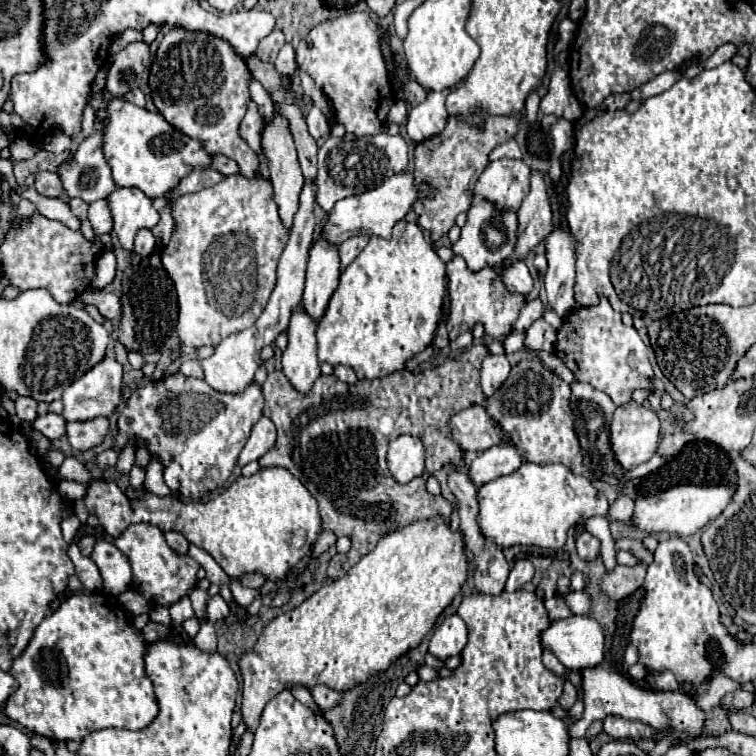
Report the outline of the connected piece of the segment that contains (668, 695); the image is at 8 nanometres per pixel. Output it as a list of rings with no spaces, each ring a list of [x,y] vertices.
[[[595,666],[595,668],[583,668],[577,670],[579,678],[581,678],[581,688],[583,688],[583,716],[581,720],[577,720],[571,728],[569,734],[573,738],[583,738],[589,724],[593,720],[603,720],[609,714],[617,714],[629,720],[639,720],[645,722],[653,728],[665,728],[665,726],[673,726],[679,732],[691,732],[695,736],[699,736],[703,722],[705,722],[705,714],[691,702],[691,698],[683,692],[663,692],[663,690],[649,690],[643,688],[639,684],[633,684],[629,678],[625,678],[621,672],[613,670],[613,668],[603,668],[603,666]]]

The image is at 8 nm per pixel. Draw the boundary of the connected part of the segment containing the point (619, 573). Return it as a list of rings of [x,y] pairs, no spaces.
[[[639,562],[633,568],[629,568],[629,566],[617,566],[613,572],[605,574],[605,578],[601,582],[601,588],[611,598],[623,600],[623,598],[631,596],[637,588],[643,586],[645,574],[647,574],[647,564],[643,564],[643,562]]]

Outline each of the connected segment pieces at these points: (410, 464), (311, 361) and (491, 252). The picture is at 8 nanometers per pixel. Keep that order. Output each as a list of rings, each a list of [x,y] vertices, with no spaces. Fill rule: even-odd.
[[[401,434],[391,440],[387,464],[399,484],[407,484],[409,480],[421,476],[425,472],[425,448],[421,440],[409,434]]]
[[[295,306],[287,328],[287,350],[283,352],[283,374],[299,392],[309,392],[321,376],[317,360],[317,322],[305,314],[303,306]]]
[[[479,198],[471,204],[467,212],[467,222],[461,228],[461,238],[451,244],[451,250],[465,258],[467,266],[477,272],[485,266],[499,266],[505,258],[513,254],[513,246],[517,244],[517,212],[515,210],[497,210],[491,202],[485,202],[485,198]]]

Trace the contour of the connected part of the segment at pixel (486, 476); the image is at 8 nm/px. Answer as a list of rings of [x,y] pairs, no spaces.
[[[513,444],[493,446],[477,456],[469,468],[475,484],[487,484],[501,476],[509,476],[523,466],[523,458]]]

